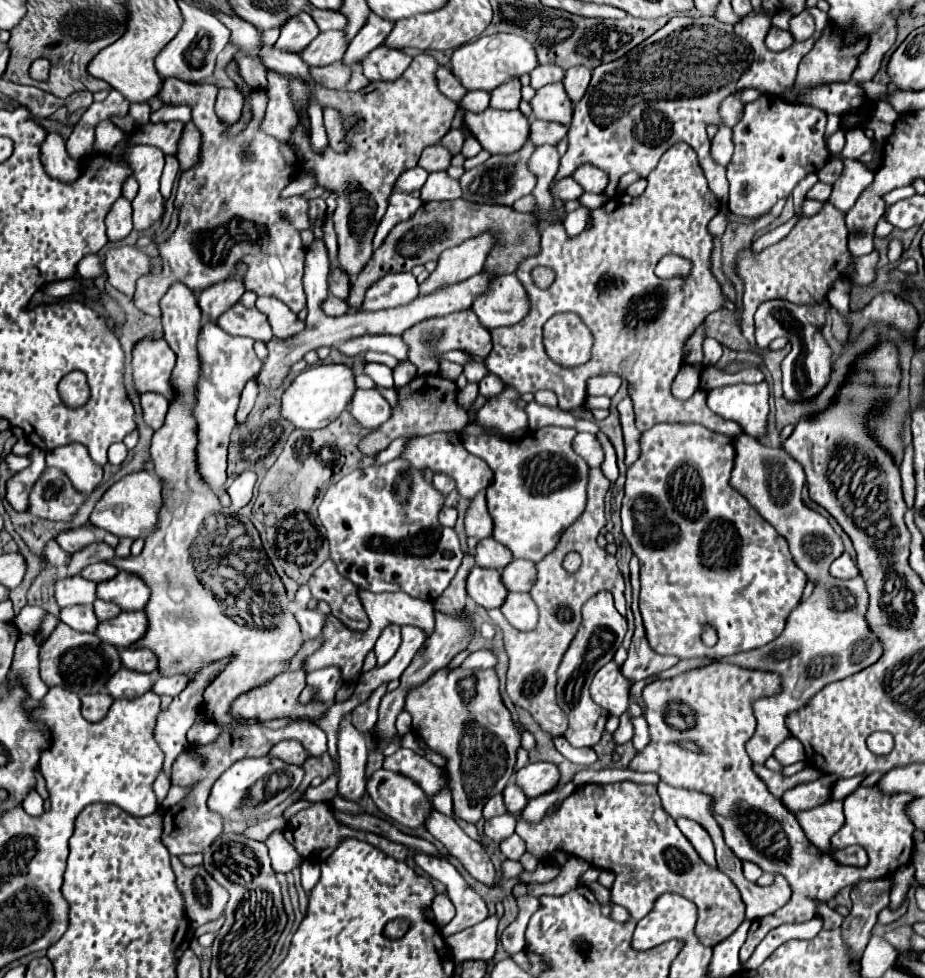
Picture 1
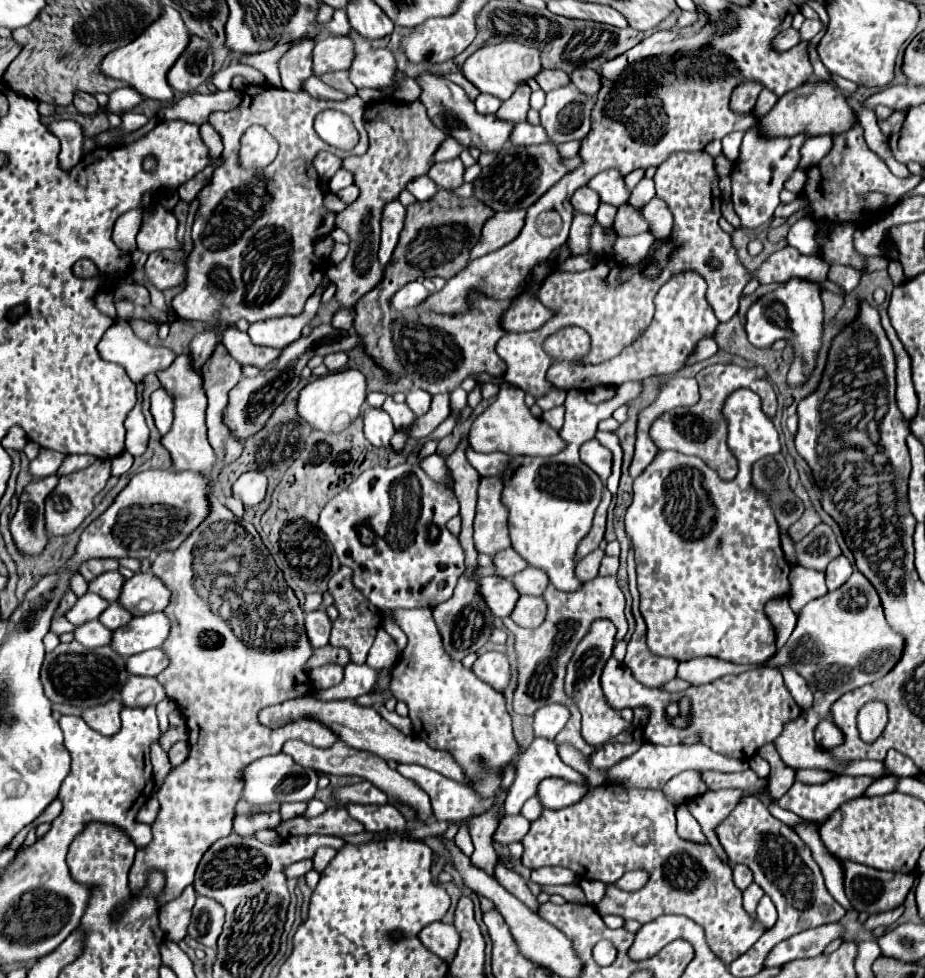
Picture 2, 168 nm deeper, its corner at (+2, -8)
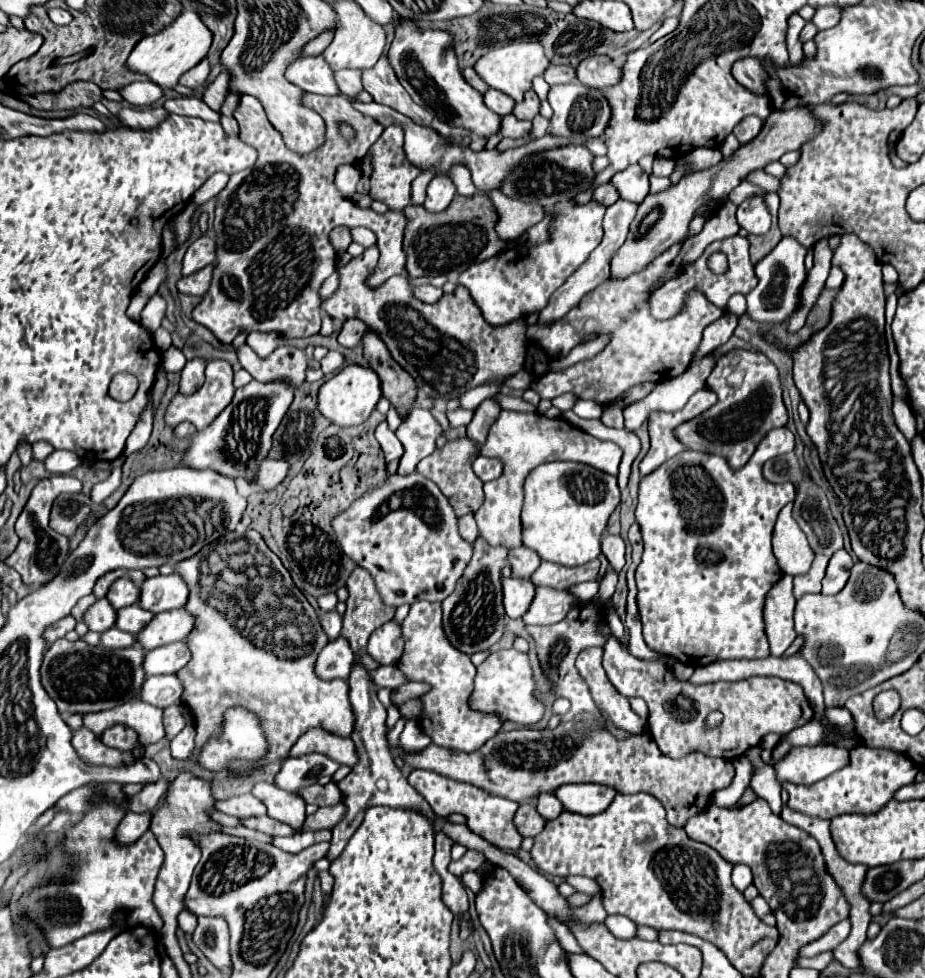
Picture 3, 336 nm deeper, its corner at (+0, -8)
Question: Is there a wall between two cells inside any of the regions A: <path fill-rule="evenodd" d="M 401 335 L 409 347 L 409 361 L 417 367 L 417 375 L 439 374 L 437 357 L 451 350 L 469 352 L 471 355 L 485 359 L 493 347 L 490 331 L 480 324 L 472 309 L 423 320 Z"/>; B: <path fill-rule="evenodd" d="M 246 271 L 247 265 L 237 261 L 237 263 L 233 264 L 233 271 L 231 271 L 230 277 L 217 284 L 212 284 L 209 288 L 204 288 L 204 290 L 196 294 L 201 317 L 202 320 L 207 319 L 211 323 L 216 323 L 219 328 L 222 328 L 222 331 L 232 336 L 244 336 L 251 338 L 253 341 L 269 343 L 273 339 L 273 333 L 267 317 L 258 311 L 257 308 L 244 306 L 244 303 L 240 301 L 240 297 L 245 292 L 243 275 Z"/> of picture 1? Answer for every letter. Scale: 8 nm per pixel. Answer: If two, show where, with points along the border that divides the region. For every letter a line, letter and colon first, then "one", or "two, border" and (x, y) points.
A: one
B: two, border (239, 301), (228, 307), (215, 322)

